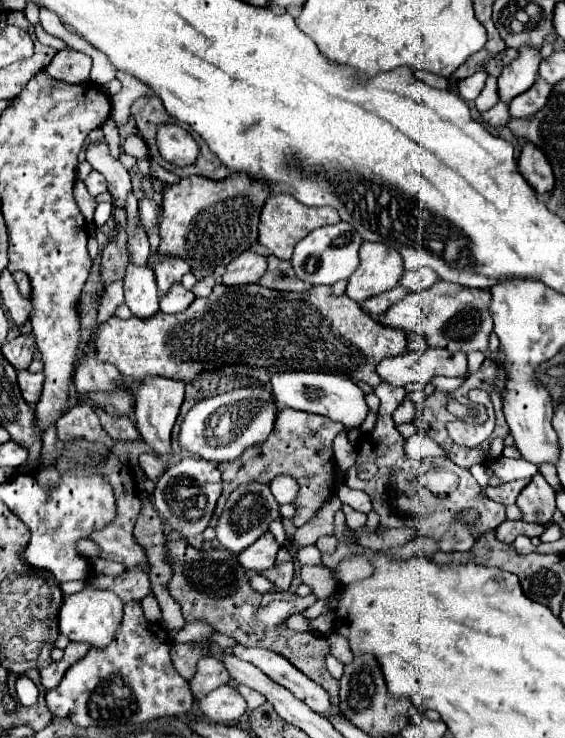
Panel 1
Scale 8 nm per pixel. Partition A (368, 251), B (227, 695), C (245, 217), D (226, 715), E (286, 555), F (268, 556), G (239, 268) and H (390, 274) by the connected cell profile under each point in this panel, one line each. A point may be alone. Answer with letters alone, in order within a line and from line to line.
A H
B D
C
E
F
G

